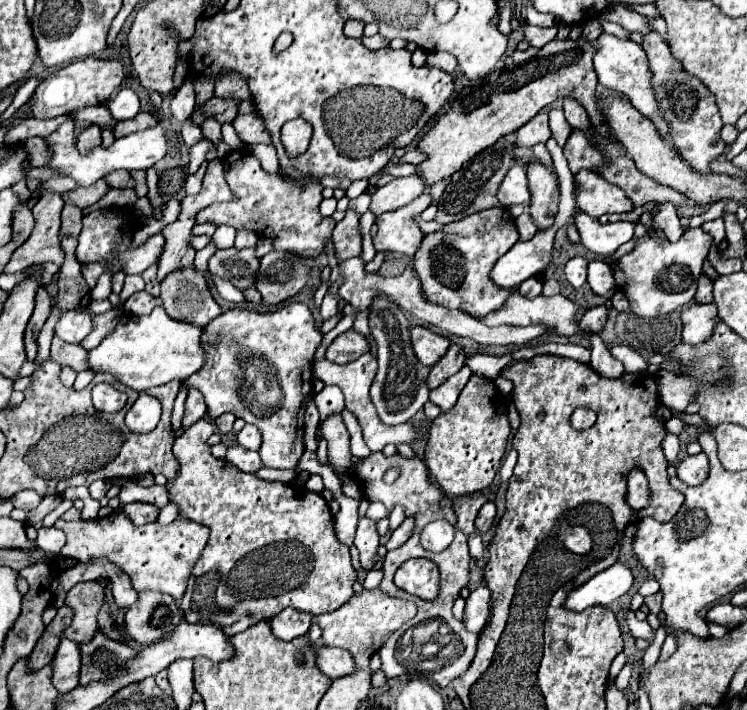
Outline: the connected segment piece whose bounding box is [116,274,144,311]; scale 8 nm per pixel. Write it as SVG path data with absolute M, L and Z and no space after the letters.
M138 274L126 276L124 288L122 288L122 292L120 292L120 304L116 308L123 311L124 300L126 300L128 296L132 296L134 292L138 292L138 290L144 290L144 278L138 276Z

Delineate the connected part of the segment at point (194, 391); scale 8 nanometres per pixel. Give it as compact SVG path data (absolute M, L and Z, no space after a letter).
M190 388L188 390L188 398L186 398L186 412L184 412L184 420L182 426L188 428L190 424L194 424L196 420L206 416L206 404L204 404L204 396L200 394L198 388Z

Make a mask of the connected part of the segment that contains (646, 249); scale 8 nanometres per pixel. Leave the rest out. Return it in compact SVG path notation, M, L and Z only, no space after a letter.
M700 228L686 230L678 242L664 244L656 240L656 232L658 230L648 230L646 236L638 238L636 248L630 254L612 264L616 286L628 296L632 312L642 318L668 314L694 298L702 276L702 264L712 244L712 238Z

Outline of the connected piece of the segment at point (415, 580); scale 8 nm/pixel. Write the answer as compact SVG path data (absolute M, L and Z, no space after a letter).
M426 558L408 560L398 568L394 584L422 600L436 600L440 594L440 570L432 560Z

